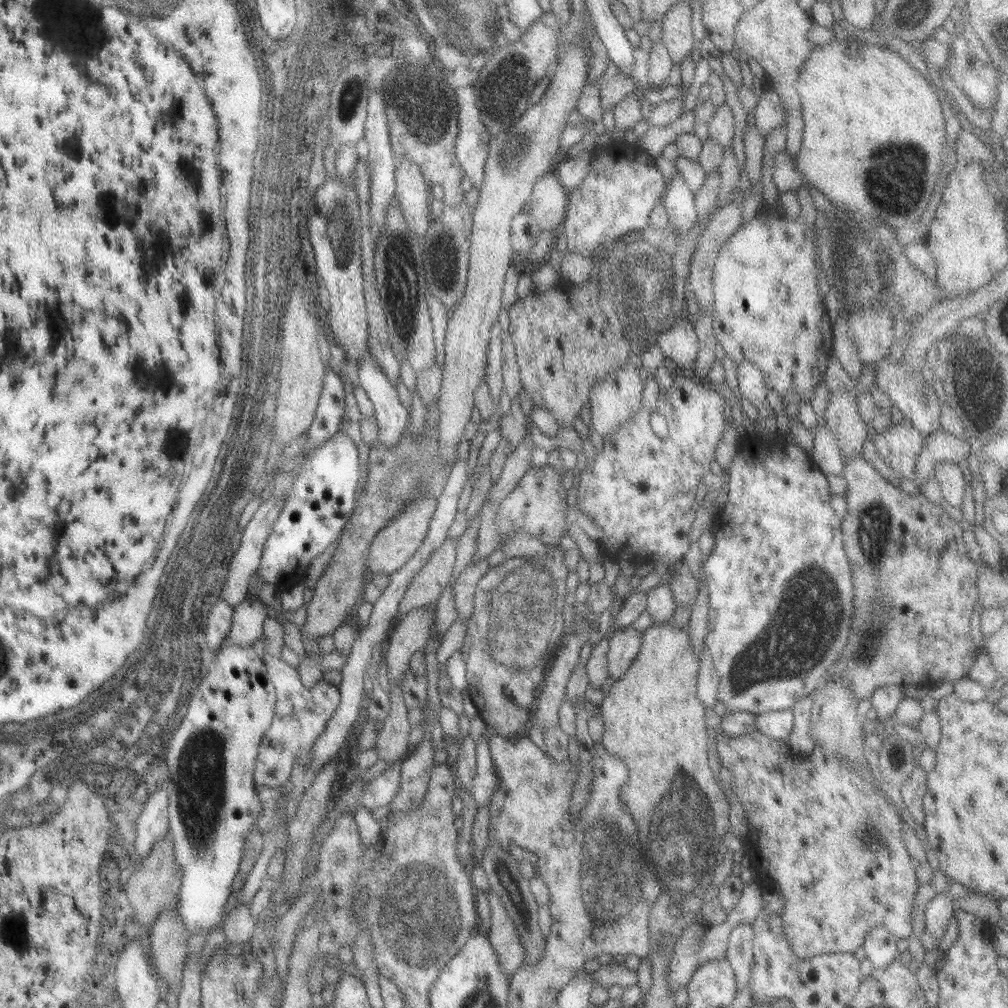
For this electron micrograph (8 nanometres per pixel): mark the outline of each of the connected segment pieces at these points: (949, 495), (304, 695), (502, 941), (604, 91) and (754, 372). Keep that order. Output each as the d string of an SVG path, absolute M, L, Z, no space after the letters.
M949 461L935 464L933 480L939 485L942 500L952 507L960 508L962 500L968 495L968 489L957 464Z
M263 653L262 663L275 691L275 706L273 718L257 749L253 782L261 787L279 788L288 782L295 756L298 756L307 768L311 746L316 743L327 719L339 704L339 690L323 680L317 681L311 688L305 688L296 669L271 654Z
M490 890L487 893L488 895L486 899L491 910L489 916L488 941L490 942L495 955L497 956L502 972L508 976L509 982L510 976L521 969L522 961L524 958L524 951L521 947L519 936L517 936L517 933L515 932L515 927L513 926L511 919L507 916L506 910L503 908L503 904L501 904L499 897Z
M608 64L605 66L605 71L599 81L597 82L598 92L599 92L599 104L601 104L601 110L607 111L613 108L619 100L634 92L634 84L629 75L623 75L613 64Z
M743 359L736 364L736 380L739 396L751 407L761 404L765 398L765 385L760 370L749 361Z

